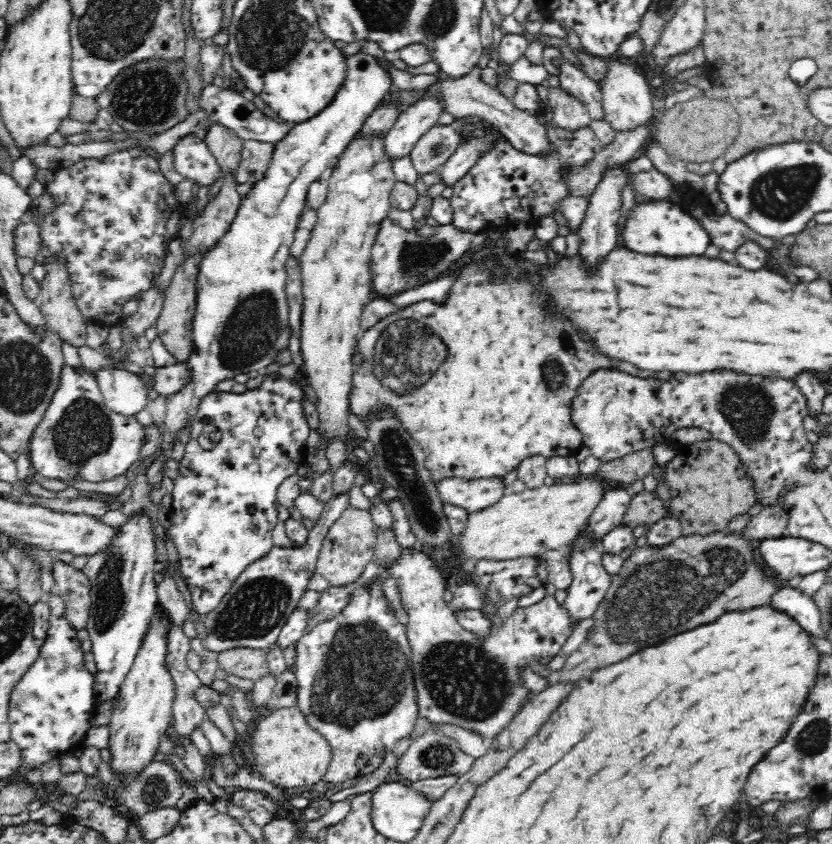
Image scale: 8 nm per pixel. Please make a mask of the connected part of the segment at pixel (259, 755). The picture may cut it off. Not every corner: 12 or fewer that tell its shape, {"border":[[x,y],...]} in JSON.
{"border":[[297,707],[263,711],[241,747],[283,788],[318,783],[328,743]]}

